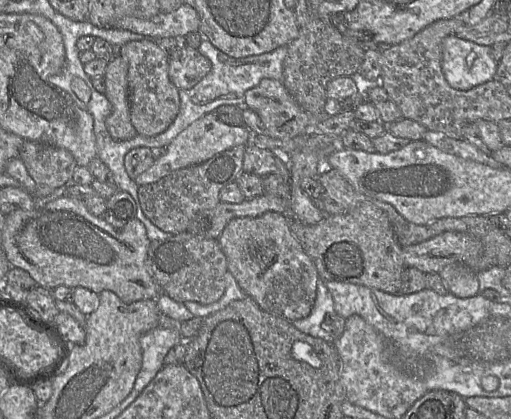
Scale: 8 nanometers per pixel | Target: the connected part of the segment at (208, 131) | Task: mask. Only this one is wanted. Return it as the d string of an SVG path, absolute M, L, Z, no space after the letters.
M214 113L205 114L179 133L162 151L157 151L154 164L134 180L138 186L154 183L173 171L203 163L235 146L247 145L249 137L250 129L248 127L231 126Z

